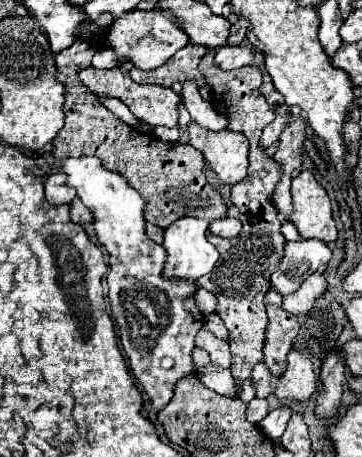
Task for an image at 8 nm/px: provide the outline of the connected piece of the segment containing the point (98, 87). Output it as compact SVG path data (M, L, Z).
M85 67L79 69L79 79L83 85L95 93L97 97L117 97L121 99L135 117L139 117L147 125L165 125L165 127L175 127L177 125L177 105L179 105L179 95L175 95L170 87L161 85L135 83L125 67L113 67L113 69L95 69L95 67Z

